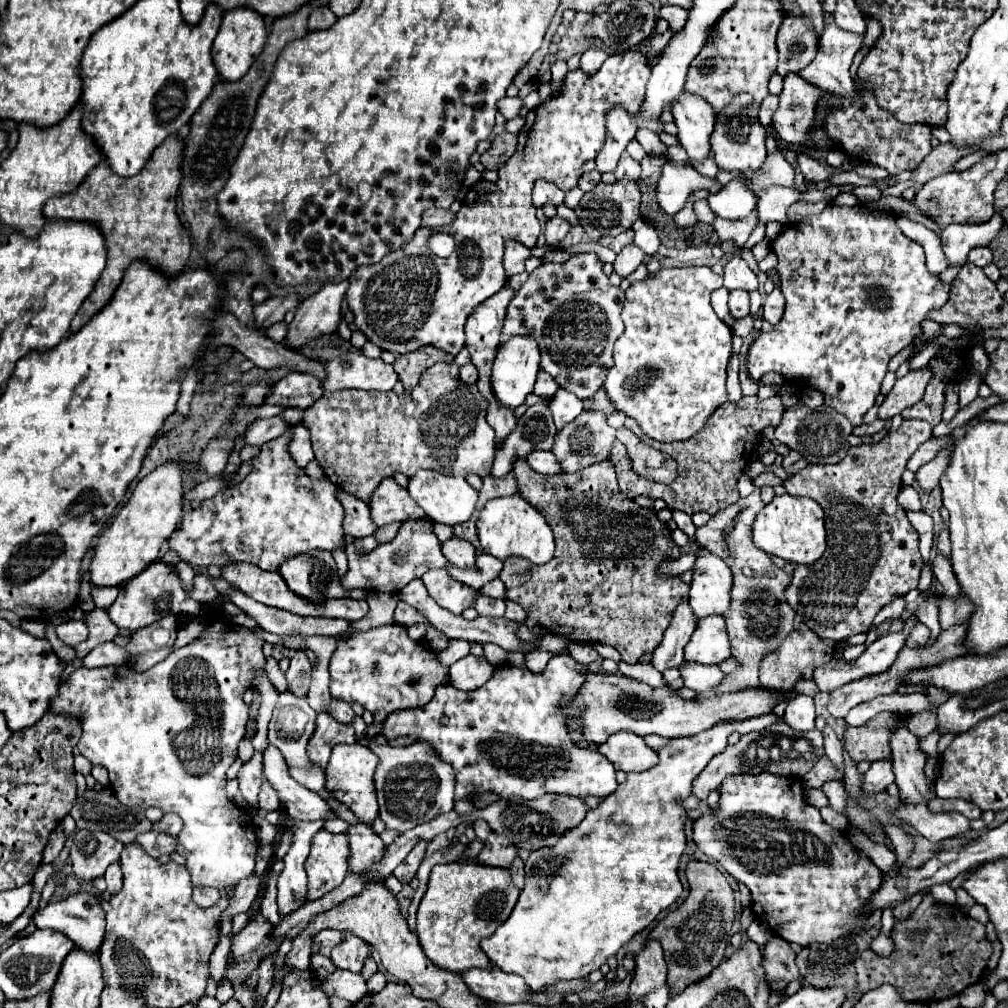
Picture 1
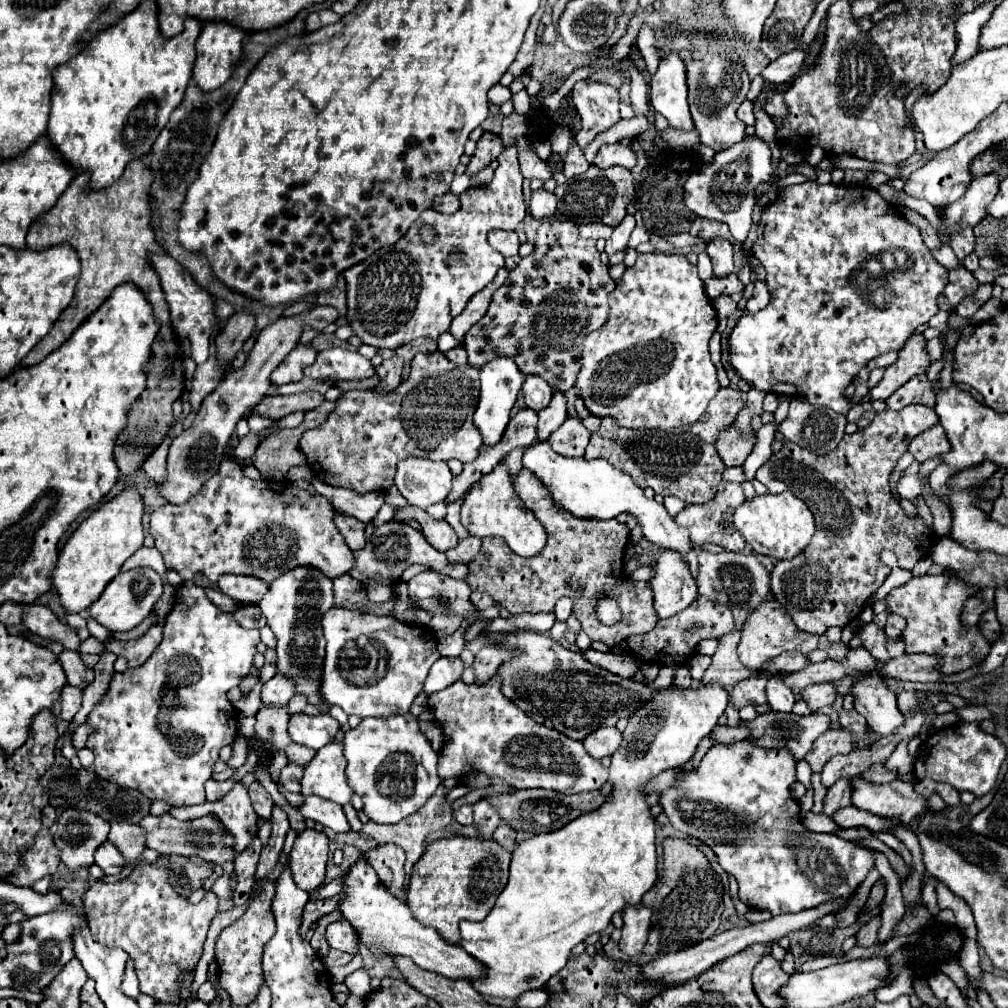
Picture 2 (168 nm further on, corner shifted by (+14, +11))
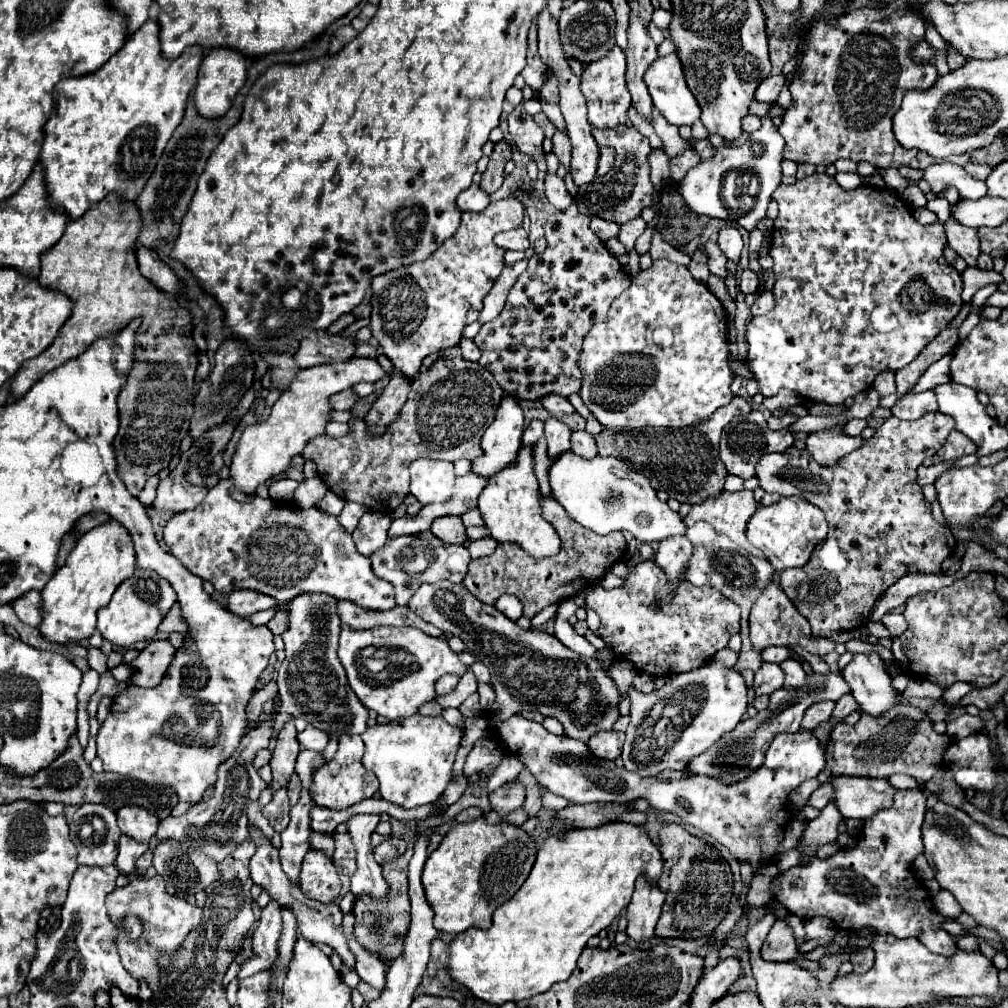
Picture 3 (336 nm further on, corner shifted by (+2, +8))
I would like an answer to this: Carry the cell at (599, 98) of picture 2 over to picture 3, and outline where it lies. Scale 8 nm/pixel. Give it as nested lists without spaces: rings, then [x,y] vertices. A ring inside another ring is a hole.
[[[614,46],[598,62],[592,62],[586,66],[586,70],[582,74],[582,94],[588,104],[588,120],[594,128],[600,128],[600,130],[616,128],[620,124],[618,118],[624,112],[628,112],[630,92],[628,92],[628,86],[624,80],[624,72],[626,72],[626,56],[618,46]]]

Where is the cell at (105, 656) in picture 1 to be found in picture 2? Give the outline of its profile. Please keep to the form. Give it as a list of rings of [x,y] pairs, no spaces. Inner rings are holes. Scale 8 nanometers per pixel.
[[[152,625],[148,629],[148,633],[142,635],[140,639],[132,639],[132,641],[116,641],[116,639],[112,639],[110,643],[104,645],[104,649],[126,657],[128,667],[138,669],[140,665],[144,665],[148,661],[148,657],[154,653],[154,649],[160,645],[160,641],[162,641],[162,627]]]

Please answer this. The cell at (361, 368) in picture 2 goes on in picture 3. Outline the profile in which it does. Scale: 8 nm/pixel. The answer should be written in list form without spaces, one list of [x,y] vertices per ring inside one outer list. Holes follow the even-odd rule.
[[[354,356],[348,362],[322,364],[300,370],[294,382],[288,386],[288,390],[282,392],[282,396],[272,406],[270,416],[264,422],[256,422],[244,428],[236,454],[230,464],[230,478],[234,480],[232,496],[240,502],[248,500],[248,496],[254,494],[258,484],[268,482],[270,478],[282,474],[290,466],[292,456],[302,454],[310,438],[324,434],[324,424],[328,422],[326,414],[330,412],[328,396],[346,390],[358,382],[374,384],[382,380],[384,374],[386,372],[374,358],[358,358],[358,356]]]

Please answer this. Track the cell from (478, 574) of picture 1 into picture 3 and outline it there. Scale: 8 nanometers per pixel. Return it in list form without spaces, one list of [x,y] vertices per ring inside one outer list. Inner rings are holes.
[[[484,536],[480,540],[474,540],[468,544],[468,550],[470,550],[470,556],[472,558],[482,558],[482,556],[488,556],[496,550],[496,540],[492,540],[490,536]]]

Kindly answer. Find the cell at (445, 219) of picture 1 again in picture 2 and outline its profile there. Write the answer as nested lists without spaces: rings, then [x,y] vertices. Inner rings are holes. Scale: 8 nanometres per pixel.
[[[446,193],[446,195],[434,199],[434,211],[440,211],[440,213],[456,213],[458,209],[460,209],[460,199],[454,193]]]

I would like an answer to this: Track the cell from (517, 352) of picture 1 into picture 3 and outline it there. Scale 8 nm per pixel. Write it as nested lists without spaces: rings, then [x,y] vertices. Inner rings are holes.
[[[504,396],[494,422],[482,436],[484,456],[472,462],[472,470],[482,476],[494,476],[508,466],[520,448],[524,432],[524,414],[516,396]]]

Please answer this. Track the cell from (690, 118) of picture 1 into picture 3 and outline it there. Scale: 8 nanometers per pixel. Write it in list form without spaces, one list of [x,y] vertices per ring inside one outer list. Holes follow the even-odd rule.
[[[676,52],[658,58],[646,70],[644,82],[650,90],[654,106],[670,124],[692,126],[700,120],[700,106],[686,86],[680,58],[676,56]]]

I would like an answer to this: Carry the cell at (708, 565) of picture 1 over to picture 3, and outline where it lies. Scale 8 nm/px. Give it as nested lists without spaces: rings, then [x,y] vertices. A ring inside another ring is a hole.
[[[564,452],[560,458],[552,460],[548,470],[548,480],[552,488],[552,496],[562,504],[568,516],[590,528],[596,534],[610,534],[610,532],[632,532],[640,542],[660,542],[668,536],[684,536],[686,524],[682,516],[668,508],[666,502],[658,500],[656,490],[652,490],[646,476],[630,470],[618,458],[600,458],[586,460],[572,452]]]

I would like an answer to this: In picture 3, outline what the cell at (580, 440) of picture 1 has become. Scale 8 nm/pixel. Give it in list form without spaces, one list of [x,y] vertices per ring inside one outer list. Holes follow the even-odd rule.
[[[586,430],[574,432],[572,434],[572,452],[578,454],[578,456],[582,456],[582,458],[594,458],[598,454],[594,436],[588,434]]]

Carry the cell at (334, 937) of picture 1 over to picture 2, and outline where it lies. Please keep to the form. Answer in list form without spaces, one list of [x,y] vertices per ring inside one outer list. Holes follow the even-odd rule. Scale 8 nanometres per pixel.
[[[338,919],[328,925],[326,939],[332,949],[338,949],[338,951],[344,951],[350,955],[358,953],[358,937],[356,937],[352,925],[348,925],[348,921],[344,921],[344,919]]]

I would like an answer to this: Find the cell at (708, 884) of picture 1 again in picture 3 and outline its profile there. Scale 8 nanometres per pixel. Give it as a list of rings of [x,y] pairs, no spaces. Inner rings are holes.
[[[664,824],[660,830],[660,852],[664,858],[664,872],[658,880],[658,888],[666,892],[666,902],[662,908],[662,916],[656,926],[658,938],[710,938],[718,924],[728,914],[728,904],[732,898],[732,872],[730,864],[724,860],[724,856],[708,842],[688,834],[678,824]]]

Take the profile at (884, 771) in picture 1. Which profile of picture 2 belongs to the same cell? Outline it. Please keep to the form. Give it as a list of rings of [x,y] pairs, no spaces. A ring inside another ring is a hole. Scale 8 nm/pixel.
[[[840,779],[828,789],[828,793],[824,797],[822,813],[832,817],[838,809],[842,809],[846,805],[850,805],[850,779]]]

